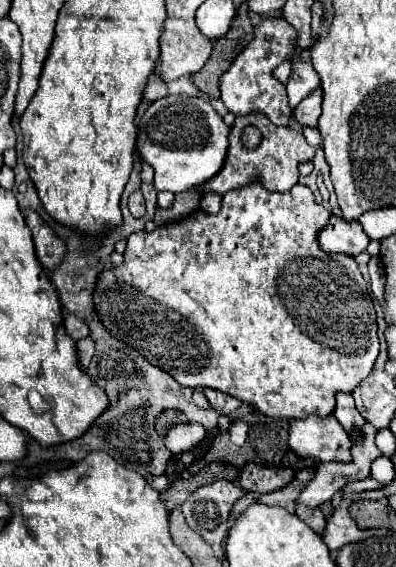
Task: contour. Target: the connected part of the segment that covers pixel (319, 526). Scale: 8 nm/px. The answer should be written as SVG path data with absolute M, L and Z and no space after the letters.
M295 507L295 515L299 519L303 519L315 533L323 535L327 521L325 521L325 517L323 517L323 513L321 513L319 507L315 507L315 509L311 509L311 507Z

